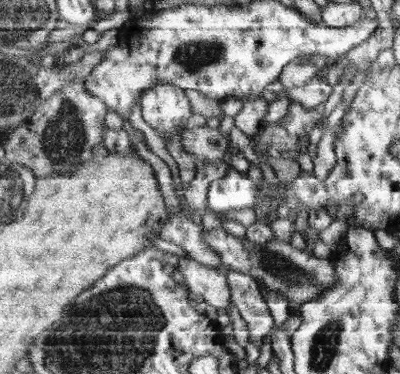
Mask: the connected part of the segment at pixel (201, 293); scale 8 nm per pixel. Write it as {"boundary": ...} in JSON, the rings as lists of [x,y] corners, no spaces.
{"boundary":[[[189,253],[179,260],[178,270],[184,282],[200,302],[209,303],[215,309],[223,308],[230,315],[232,310],[232,290],[228,285],[228,275],[224,271],[200,264]]]}

